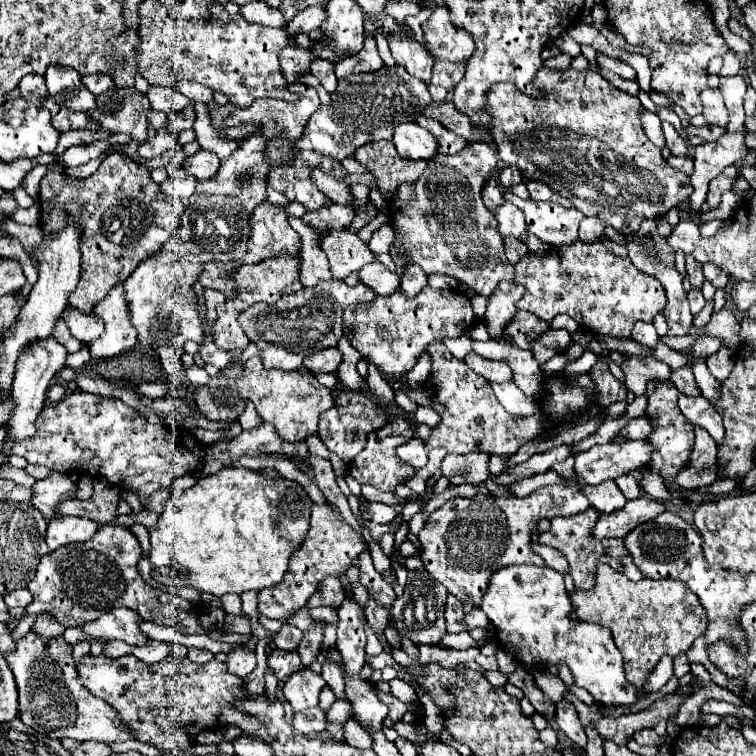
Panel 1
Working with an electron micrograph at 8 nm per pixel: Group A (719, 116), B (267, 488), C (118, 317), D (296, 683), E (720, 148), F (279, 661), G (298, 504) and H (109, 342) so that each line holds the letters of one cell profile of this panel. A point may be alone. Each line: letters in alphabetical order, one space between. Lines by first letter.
A
B G
C H
D
E
F

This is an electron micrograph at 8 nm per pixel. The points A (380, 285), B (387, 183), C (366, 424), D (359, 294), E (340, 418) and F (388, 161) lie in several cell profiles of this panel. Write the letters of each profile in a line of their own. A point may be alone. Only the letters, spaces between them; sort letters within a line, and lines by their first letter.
A
B F
C E
D

